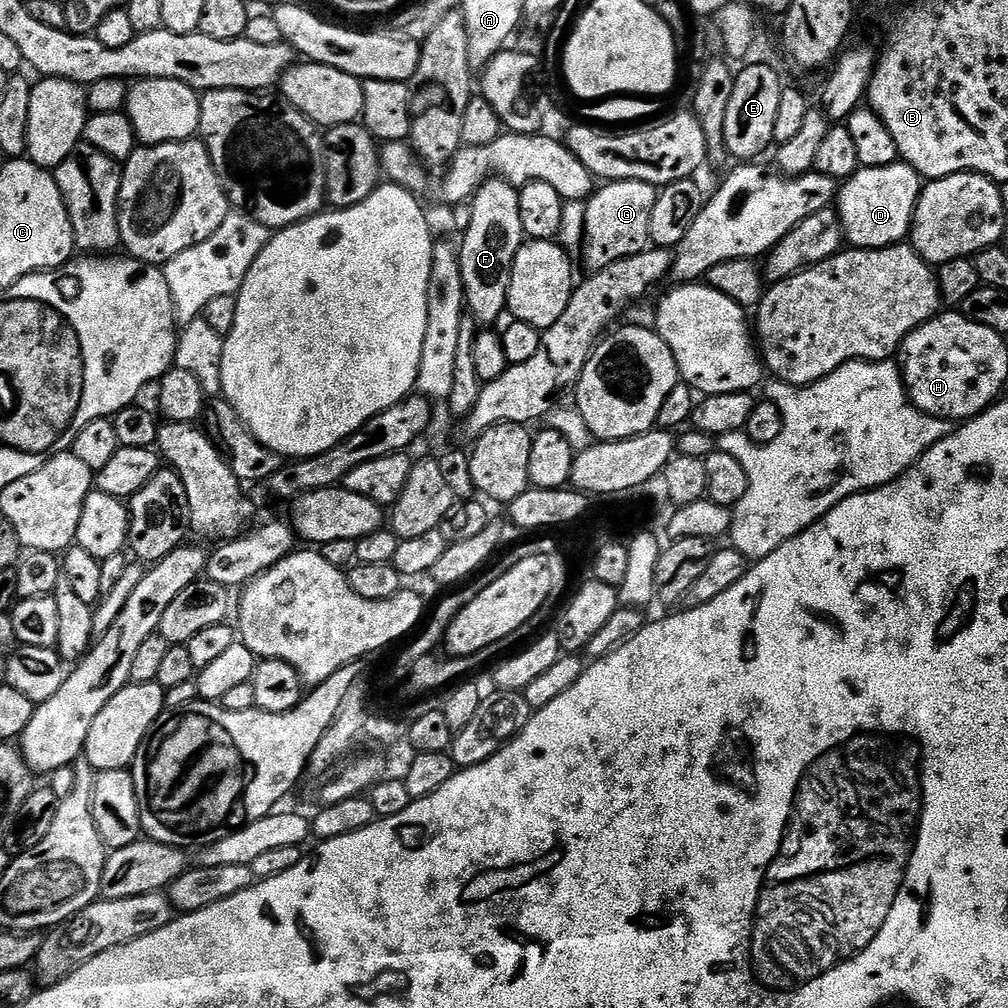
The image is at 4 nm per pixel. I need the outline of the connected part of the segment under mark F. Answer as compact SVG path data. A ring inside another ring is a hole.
M493 178L476 191L470 203L470 226L462 233L464 241L458 244L464 303L477 325L492 326L500 315L505 315L514 258L526 243L522 217L518 215L518 189L505 180Z

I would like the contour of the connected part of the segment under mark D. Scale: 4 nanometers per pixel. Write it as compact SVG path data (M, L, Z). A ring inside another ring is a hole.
M903 162L877 168L860 167L838 188L838 211L845 241L852 248L888 248L901 243L912 231L921 187L921 176Z

